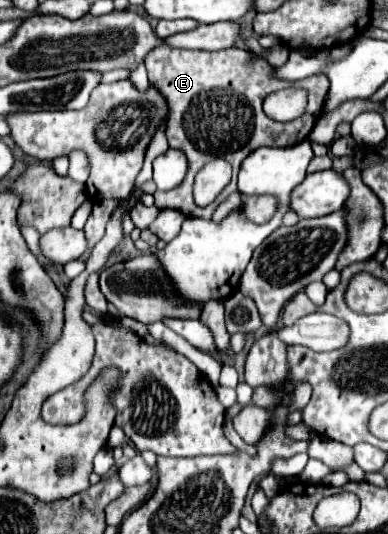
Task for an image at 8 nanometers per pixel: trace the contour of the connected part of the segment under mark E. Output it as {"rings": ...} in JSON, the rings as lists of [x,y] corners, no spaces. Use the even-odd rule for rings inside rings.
{"rings":[[[168,45],[154,47],[144,59],[144,65],[148,69],[150,85],[166,99],[166,105],[170,107],[170,119],[166,137],[170,147],[182,149],[188,157],[190,169],[184,177],[184,181],[170,189],[170,191],[156,191],[154,193],[154,205],[158,209],[180,209],[188,217],[202,217],[210,219],[216,205],[236,191],[236,173],[240,169],[240,163],[246,159],[248,151],[254,151],[262,145],[296,145],[300,139],[306,139],[316,123],[316,119],[322,113],[324,99],[329,90],[329,80],[326,75],[310,75],[306,81],[308,85],[302,89],[308,89],[308,109],[302,117],[290,123],[276,123],[262,111],[262,101],[268,93],[292,87],[290,81],[280,81],[270,75],[270,67],[264,59],[252,61],[252,53],[242,47],[228,47],[220,51],[186,51],[186,49],[174,49]],[[222,157],[230,161],[232,165],[232,181],[226,185],[226,189],[206,207],[198,207],[192,201],[192,185],[194,175],[202,165],[208,161]]]}

